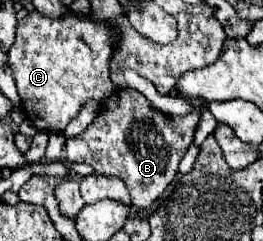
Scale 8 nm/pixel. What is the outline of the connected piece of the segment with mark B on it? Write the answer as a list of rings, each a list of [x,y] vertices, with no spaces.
[[[117,89],[101,103],[101,111],[97,119],[87,127],[87,131],[67,139],[67,161],[89,163],[97,173],[119,177],[125,181],[133,205],[147,209],[175,179],[179,161],[183,159],[187,147],[193,143],[193,131],[197,127],[199,109],[203,103],[195,99],[189,101],[195,105],[197,113],[173,115],[171,121],[165,121],[163,115],[157,113],[139,91]]]

